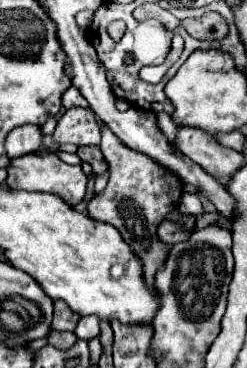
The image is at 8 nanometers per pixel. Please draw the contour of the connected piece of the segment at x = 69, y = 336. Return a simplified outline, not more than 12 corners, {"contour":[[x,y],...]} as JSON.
{"contour":[[52,329],[48,343],[56,349],[68,349],[76,335]]}

